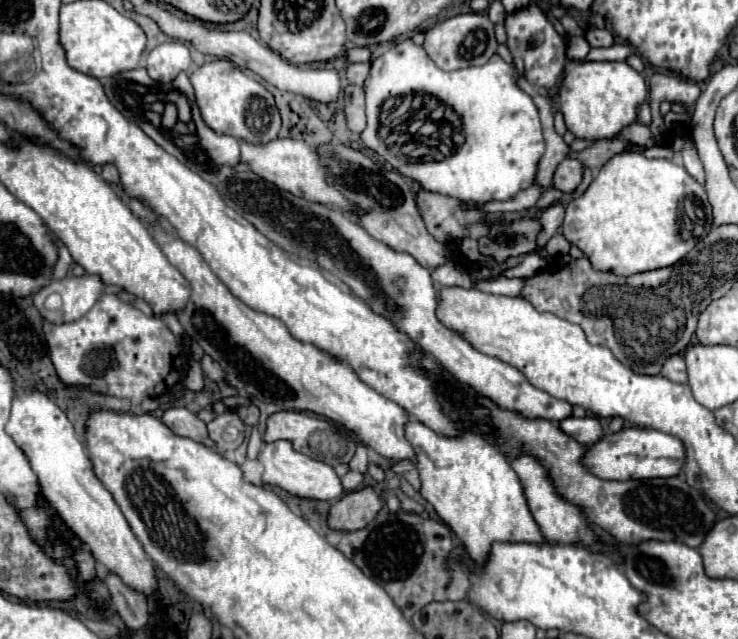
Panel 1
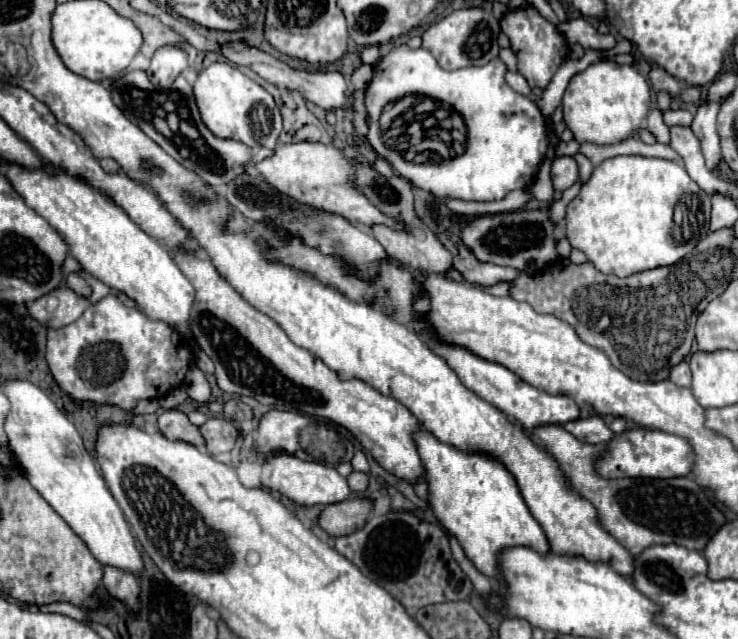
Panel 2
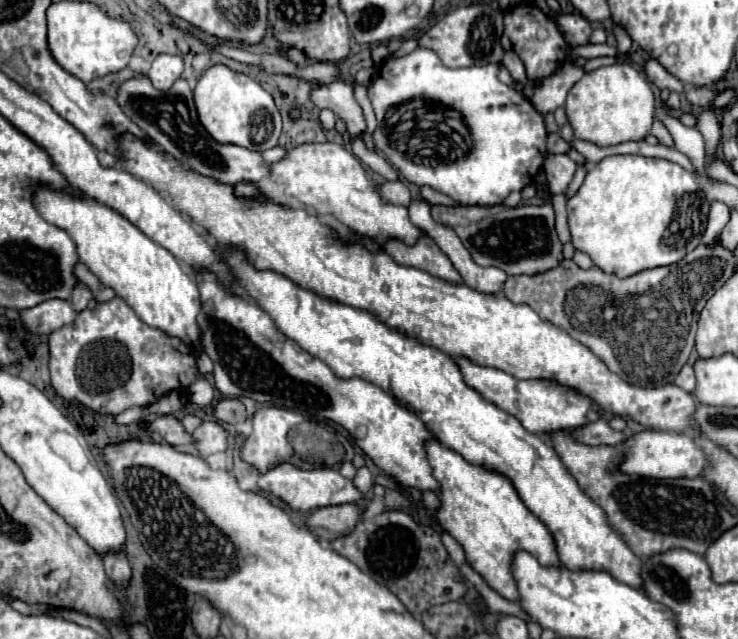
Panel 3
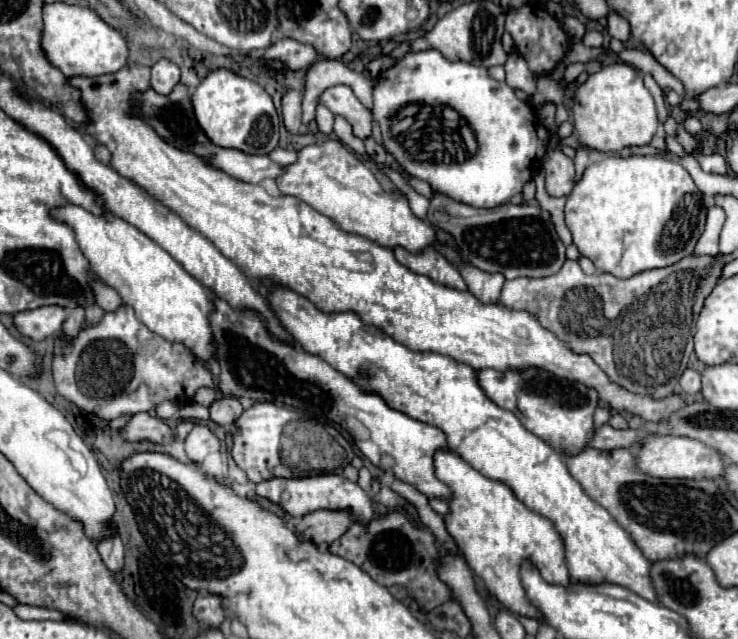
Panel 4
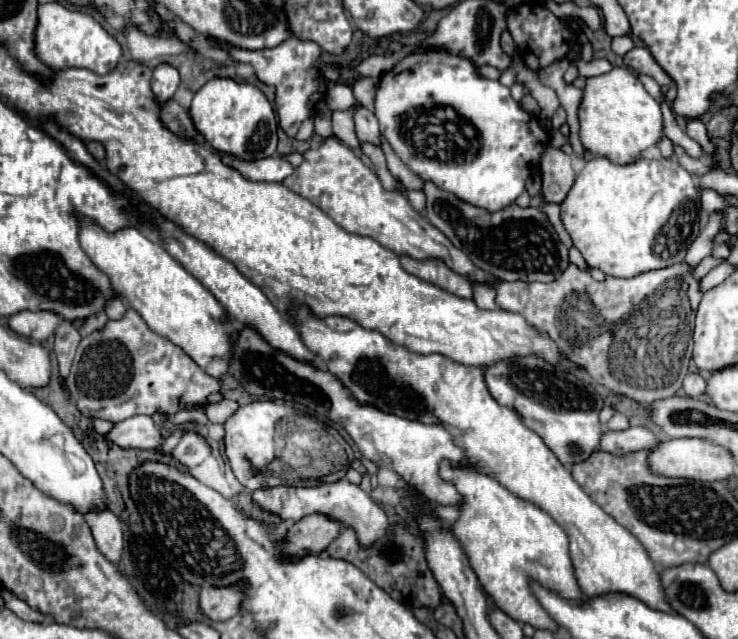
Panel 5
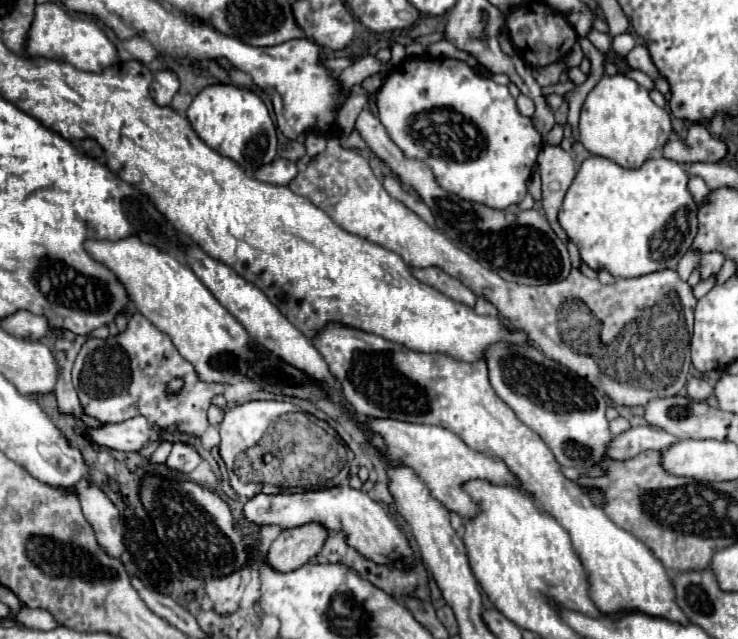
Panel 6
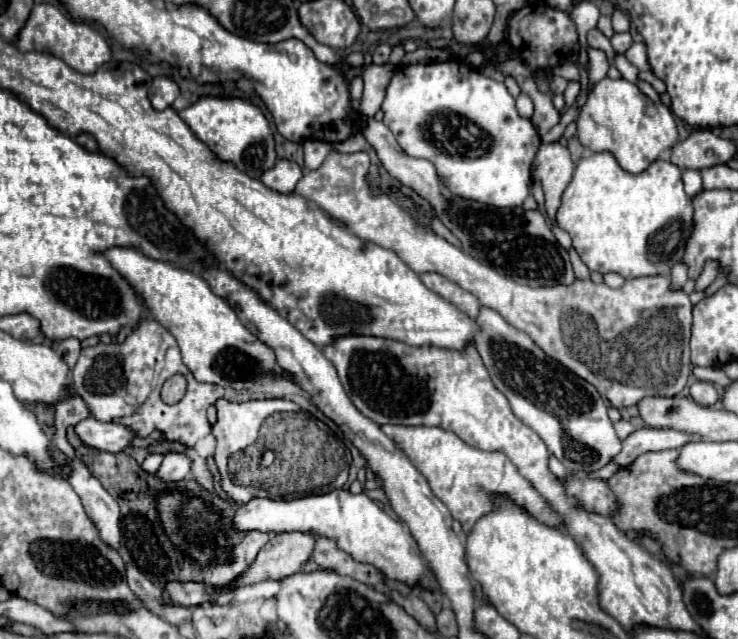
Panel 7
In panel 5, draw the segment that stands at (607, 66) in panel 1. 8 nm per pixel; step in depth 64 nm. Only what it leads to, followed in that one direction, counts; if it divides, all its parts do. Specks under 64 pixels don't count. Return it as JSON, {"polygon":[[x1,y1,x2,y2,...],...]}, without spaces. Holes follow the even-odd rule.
{"polygon":[[614,66,610,72,588,78,578,108,580,140,592,154,602,154,618,164,640,158,644,150,662,138,662,112,658,102,644,90,638,76,628,68]]}

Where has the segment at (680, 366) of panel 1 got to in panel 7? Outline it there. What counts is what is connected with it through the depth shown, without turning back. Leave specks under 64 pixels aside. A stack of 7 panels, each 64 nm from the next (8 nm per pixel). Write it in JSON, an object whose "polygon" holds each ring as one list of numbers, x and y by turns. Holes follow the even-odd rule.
{"polygon":[[696,380,692,386,690,386,690,396,698,402,698,404,702,404,702,406,710,406,710,404,714,404,720,396,718,396,718,392,716,392,716,386,712,384,712,382,700,382,700,380]]}

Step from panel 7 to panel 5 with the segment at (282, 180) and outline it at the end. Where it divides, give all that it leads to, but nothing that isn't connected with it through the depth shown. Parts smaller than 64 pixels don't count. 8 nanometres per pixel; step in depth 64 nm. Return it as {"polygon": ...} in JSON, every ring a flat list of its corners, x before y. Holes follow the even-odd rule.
{"polygon":[[216,152,216,154,224,160,224,164,236,168,244,178,248,178,252,182,282,182,286,176,290,176,294,172,294,168,280,156,246,162,232,154,220,154,220,152]]}

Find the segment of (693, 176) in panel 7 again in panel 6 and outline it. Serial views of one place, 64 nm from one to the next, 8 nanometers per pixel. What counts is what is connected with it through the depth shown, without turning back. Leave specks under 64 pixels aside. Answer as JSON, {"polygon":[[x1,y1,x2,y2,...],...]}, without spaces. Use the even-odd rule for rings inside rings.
{"polygon":[[690,178,688,188,690,188,690,192,698,204,706,204,708,196,712,194,712,190,706,186,706,182,702,178]]}

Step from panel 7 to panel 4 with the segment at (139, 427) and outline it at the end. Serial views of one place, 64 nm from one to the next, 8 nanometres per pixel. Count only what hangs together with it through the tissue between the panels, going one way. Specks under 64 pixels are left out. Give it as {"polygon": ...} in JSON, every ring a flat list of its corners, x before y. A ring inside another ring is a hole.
{"polygon":[[126,304,118,306,114,312,104,312,98,324,86,326,78,332,78,336,68,344,56,338,54,342,54,384,60,396,74,402,80,410,92,412,104,420,114,420,122,414,138,414,150,412,164,400,182,400,194,398,200,386,214,386,212,374,202,368,200,360,192,356,192,352,180,342,168,342,162,336,148,330,134,314,134,310]]}

